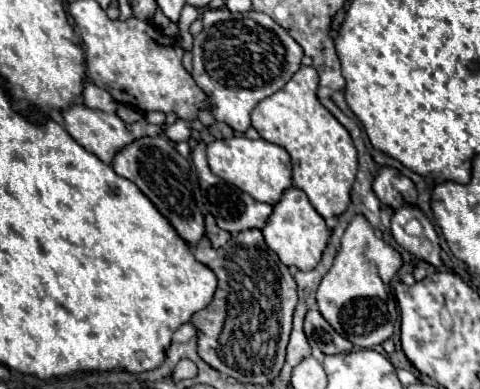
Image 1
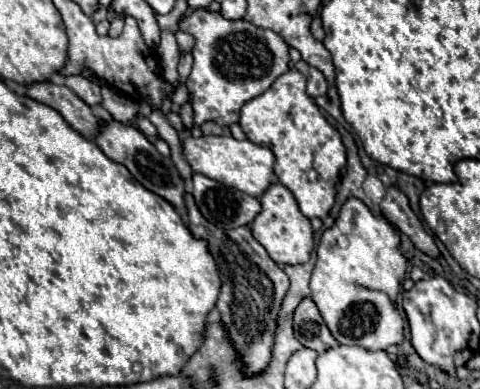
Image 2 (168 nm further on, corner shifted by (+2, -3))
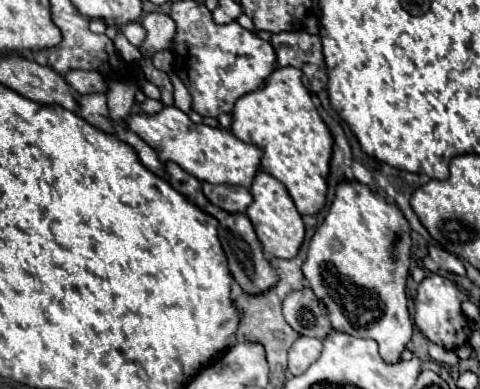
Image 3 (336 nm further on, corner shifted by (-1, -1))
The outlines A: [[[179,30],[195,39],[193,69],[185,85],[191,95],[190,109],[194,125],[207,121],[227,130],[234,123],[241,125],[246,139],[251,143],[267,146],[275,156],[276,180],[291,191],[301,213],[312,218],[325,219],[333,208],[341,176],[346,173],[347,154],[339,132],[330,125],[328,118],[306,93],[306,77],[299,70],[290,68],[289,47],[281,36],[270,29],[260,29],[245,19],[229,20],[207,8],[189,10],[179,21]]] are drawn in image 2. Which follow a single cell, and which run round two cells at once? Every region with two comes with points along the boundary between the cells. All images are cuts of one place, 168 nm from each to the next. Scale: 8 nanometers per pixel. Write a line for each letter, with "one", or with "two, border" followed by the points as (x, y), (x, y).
A: two, border (290, 70), (283, 72), (265, 90), (250, 98), (239, 109), (238, 121)

